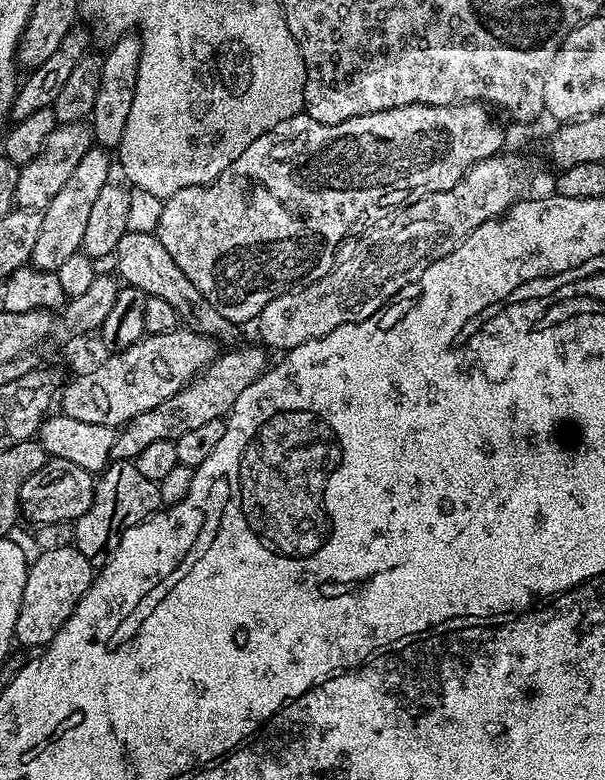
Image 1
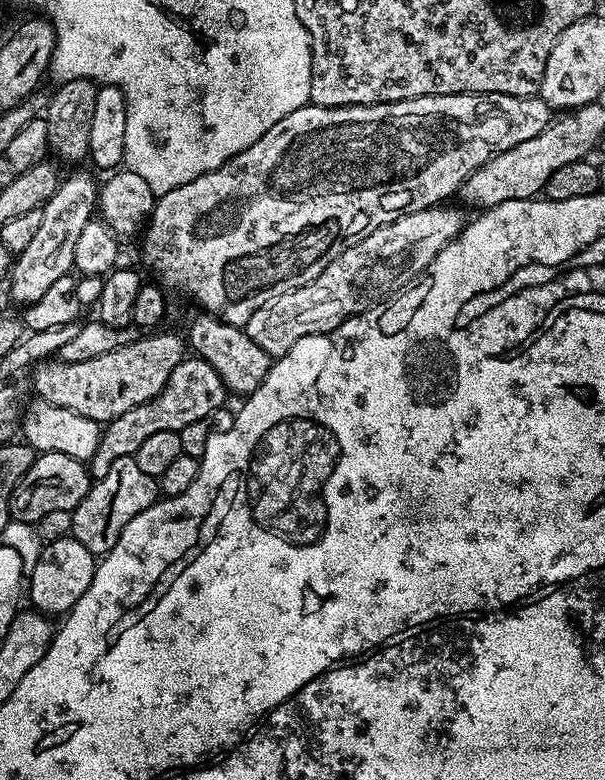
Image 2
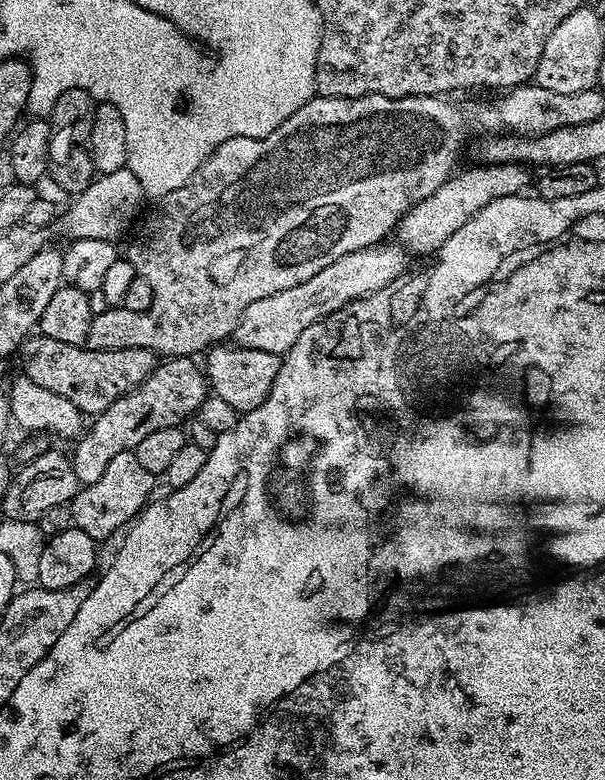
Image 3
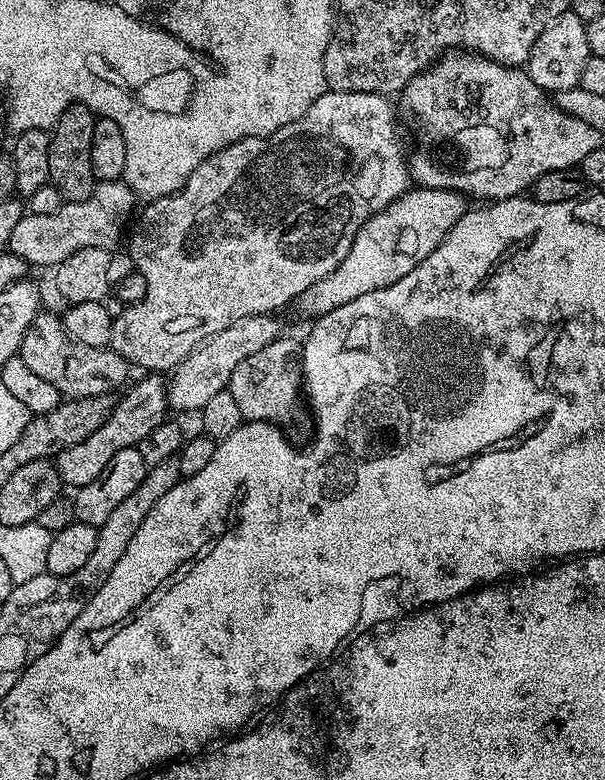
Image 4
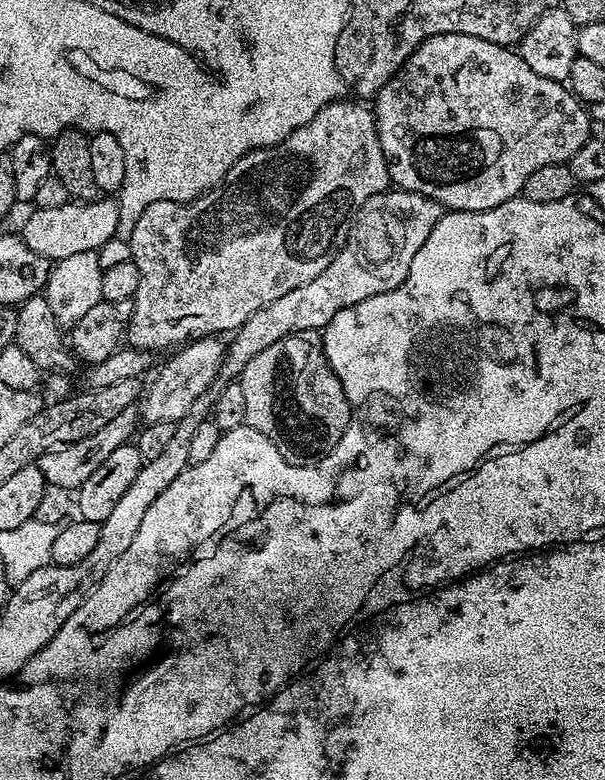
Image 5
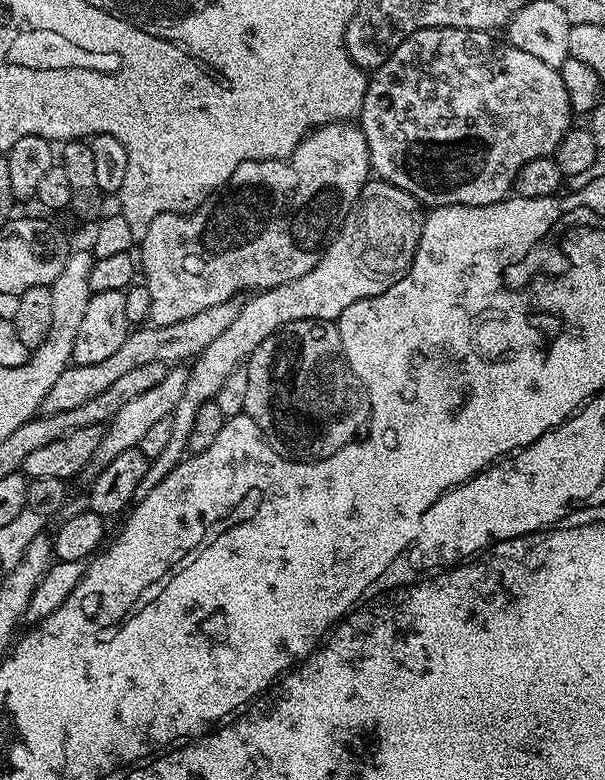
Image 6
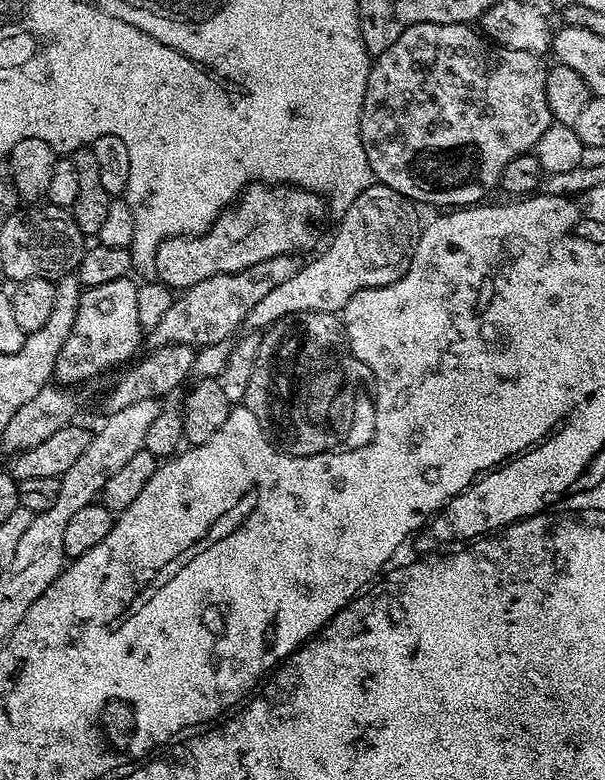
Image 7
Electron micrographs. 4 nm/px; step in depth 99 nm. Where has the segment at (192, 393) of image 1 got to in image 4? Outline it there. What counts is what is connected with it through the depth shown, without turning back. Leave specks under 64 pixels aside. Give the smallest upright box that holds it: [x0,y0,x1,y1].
[54,374,170,490]

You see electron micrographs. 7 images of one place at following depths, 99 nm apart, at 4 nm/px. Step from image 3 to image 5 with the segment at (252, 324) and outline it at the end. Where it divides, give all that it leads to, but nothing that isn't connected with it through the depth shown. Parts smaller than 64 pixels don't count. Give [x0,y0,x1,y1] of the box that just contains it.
[138,336,225,424]

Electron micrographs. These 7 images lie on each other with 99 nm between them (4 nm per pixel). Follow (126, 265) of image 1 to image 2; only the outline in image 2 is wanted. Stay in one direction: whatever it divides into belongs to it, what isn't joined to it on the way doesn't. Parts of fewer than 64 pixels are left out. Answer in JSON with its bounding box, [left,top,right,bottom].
[186,315,273,394]

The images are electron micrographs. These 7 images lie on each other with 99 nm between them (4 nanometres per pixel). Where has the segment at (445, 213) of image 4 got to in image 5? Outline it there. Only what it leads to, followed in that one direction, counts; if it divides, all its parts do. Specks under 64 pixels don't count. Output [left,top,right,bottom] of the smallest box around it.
[219,190,442,381]

